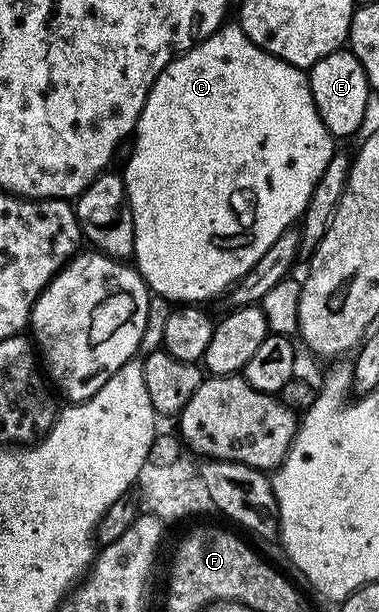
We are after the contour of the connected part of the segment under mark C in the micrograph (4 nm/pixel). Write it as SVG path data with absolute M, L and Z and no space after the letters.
M223 23L207 40L200 40L187 52L175 56L169 66L158 75L138 116L138 127L132 133L134 149L126 160L126 197L130 199L134 219L132 260L151 293L171 302L206 302L202 300L210 300L218 295L221 297L233 288L244 273L252 270L252 266L256 266L256 262L264 258L264 250L268 250L268 246L272 246L272 242L276 242L276 238L280 238L286 228L301 221L308 206L308 198L312 198L312 190L320 174L324 174L324 166L328 166L336 151L335 137L330 135L316 110L309 75L303 69L268 54L252 43L246 37L241 23L230 23Z

